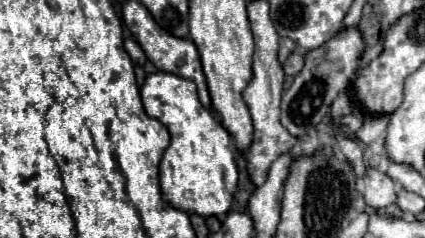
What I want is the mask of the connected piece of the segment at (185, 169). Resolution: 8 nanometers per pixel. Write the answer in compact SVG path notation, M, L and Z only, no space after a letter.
M155 72L145 78L141 100L145 112L151 118L157 118L171 134L171 144L159 164L163 200L177 210L205 218L227 214L237 188L237 164L231 136L209 114L209 110L201 106L195 82L177 74Z

